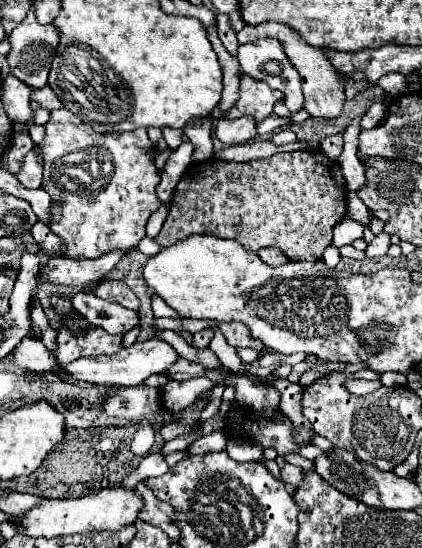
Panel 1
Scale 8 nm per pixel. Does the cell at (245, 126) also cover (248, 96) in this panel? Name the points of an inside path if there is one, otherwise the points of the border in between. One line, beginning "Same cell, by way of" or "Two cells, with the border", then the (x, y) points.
Two cells, with the border (223, 116), (227, 120), (234, 120), (237, 118), (241, 118), (241, 116), (249, 115), (252, 116), (256, 121)

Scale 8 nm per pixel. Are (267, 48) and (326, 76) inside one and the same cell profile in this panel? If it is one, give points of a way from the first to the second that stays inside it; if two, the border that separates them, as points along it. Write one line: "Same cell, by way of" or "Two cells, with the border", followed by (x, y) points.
Two cells, with the border (240, 44), (263, 38), (280, 40), (282, 47), (285, 47), (290, 63), (297, 69), (298, 75), (301, 77), (304, 108)

